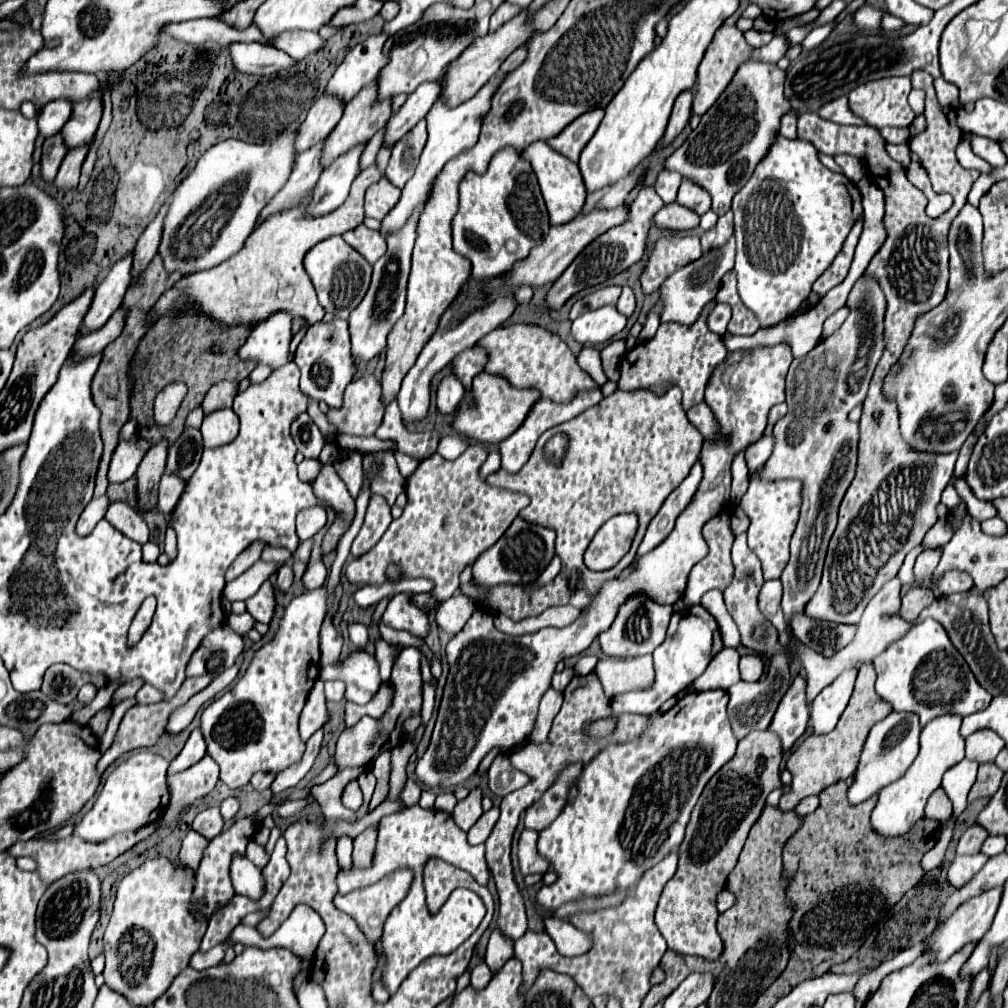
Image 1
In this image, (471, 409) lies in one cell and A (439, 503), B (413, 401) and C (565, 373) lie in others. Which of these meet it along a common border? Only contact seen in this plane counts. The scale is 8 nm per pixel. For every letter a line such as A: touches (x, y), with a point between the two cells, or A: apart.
A: touches (480, 442)
B: apart
C: touches (511, 384)

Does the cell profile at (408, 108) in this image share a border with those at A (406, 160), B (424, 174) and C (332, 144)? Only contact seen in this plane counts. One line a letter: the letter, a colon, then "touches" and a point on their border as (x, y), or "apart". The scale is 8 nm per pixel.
A: touches (407, 133)
B: touches (430, 108)
C: touches (388, 120)

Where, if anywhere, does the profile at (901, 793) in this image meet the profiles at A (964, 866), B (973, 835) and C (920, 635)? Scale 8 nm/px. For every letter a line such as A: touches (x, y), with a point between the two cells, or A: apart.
A: apart
B: apart
C: touches (940, 716)

